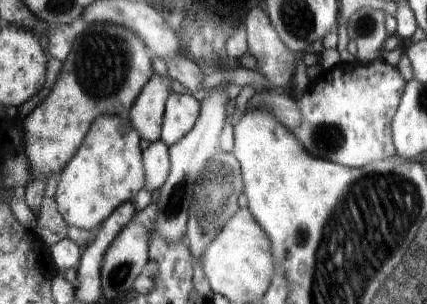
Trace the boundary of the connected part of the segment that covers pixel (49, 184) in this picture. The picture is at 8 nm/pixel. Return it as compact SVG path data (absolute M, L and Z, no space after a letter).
M56 174L47 179L41 206L36 214L36 231L47 246L54 245L67 237L68 224L63 220L55 200L59 179L60 176Z

